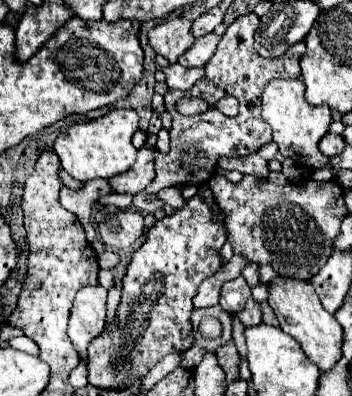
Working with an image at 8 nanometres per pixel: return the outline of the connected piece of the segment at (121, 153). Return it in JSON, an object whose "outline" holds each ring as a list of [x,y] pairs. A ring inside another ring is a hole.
{"outline":[[[112,109],[110,113],[106,113],[98,119],[92,119],[92,121],[86,121],[86,123],[76,123],[66,133],[60,133],[54,141],[54,151],[60,157],[62,169],[68,175],[72,175],[76,181],[84,183],[84,181],[90,181],[90,179],[96,179],[96,177],[110,179],[116,173],[124,173],[126,169],[130,169],[132,163],[136,161],[136,149],[130,141],[136,131],[138,131],[138,113],[134,109]]]}

